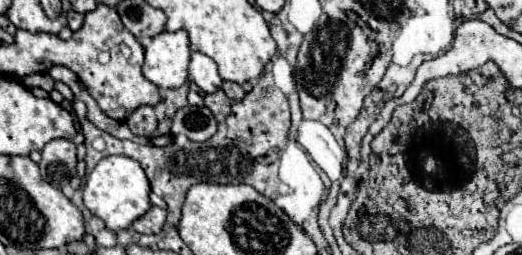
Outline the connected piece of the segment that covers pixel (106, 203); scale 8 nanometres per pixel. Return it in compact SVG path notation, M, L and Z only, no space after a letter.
M107 156L87 176L83 200L85 200L85 206L107 224L107 228L111 228L113 232L119 232L131 226L133 220L143 216L151 208L149 194L151 194L149 178L137 160L129 156Z

